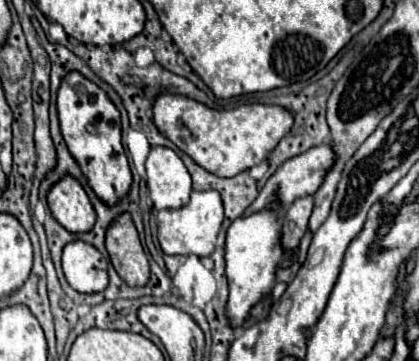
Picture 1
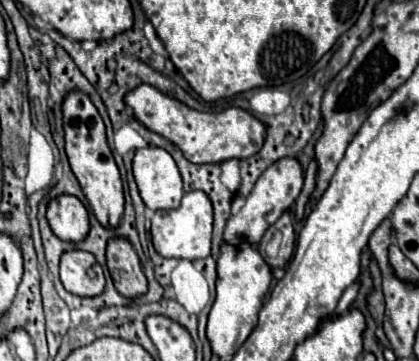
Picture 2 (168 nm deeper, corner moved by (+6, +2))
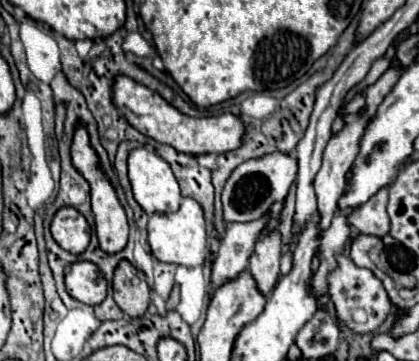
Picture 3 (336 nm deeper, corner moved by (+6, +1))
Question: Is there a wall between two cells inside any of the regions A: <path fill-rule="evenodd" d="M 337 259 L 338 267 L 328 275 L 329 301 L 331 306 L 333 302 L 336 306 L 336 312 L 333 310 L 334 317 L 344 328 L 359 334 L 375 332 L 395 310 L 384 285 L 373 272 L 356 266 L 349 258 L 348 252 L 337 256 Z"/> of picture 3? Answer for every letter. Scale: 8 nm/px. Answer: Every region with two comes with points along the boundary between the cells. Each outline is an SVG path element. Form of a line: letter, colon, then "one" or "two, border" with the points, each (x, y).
A: one

